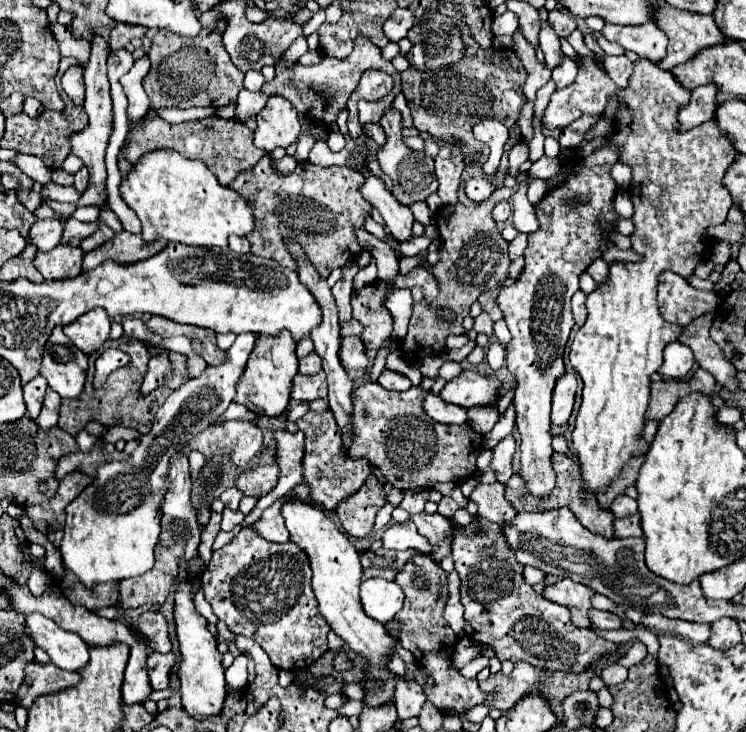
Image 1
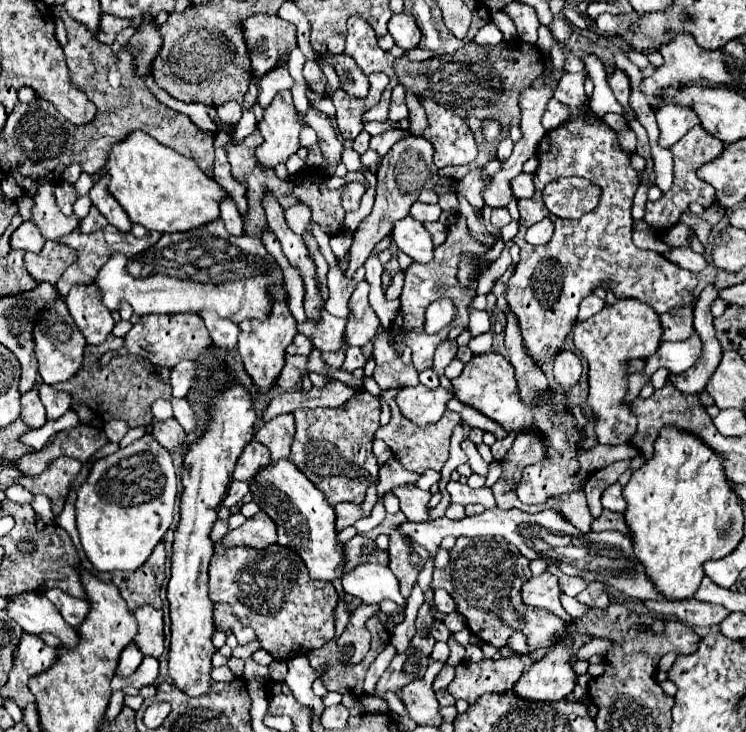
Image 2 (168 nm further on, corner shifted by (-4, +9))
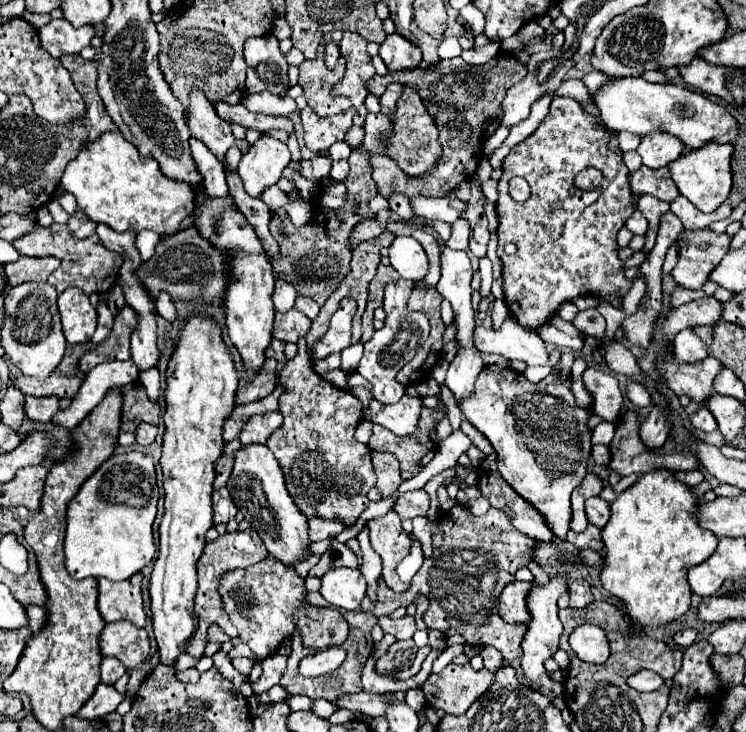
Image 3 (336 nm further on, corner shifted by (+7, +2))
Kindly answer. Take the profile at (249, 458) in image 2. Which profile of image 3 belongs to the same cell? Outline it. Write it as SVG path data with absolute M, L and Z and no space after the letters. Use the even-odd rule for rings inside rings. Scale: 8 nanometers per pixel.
M233 440L233 442L227 442L225 444L225 452L221 456L221 460L217 460L217 478L213 482L215 488L221 488L227 484L231 472L233 472L233 462L235 462L235 452L241 450L241 442L239 440Z

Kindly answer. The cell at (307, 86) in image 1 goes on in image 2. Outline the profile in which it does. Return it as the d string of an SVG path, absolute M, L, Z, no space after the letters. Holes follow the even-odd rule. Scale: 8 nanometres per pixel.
M358 15L348 19L348 41L346 41L346 55L350 55L362 73L376 73L382 71L388 75L390 83L382 95L382 119L378 113L364 113L364 121L388 121L388 107L390 107L390 93L399 84L396 73L392 69L394 57L388 51L382 51L376 41L374 29Z

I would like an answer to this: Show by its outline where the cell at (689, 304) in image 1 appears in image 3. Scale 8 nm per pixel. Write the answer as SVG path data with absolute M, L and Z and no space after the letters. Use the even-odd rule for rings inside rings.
M555 96L553 102L551 102L551 110L549 110L549 114L545 116L545 120L539 124L539 128L537 128L527 140L519 142L519 144L507 154L507 158L503 160L503 176L501 176L501 180L499 180L499 200L497 200L497 212L499 212L499 228L497 228L497 232L499 232L499 248L497 248L497 254L499 254L499 258L503 260L505 304L507 304L507 308L509 308L509 314L511 314L511 316L517 320L517 324L521 324L525 330L537 330L537 328L545 326L545 324L557 314L557 308L559 308L561 304L571 302L571 300L575 300L575 298L579 298L579 296L587 296L587 294L593 296L593 298L597 298L597 300L603 302L603 304L607 304L605 300L607 300L611 294L617 294L619 304L623 306L623 298L627 296L627 292L629 292L631 286L633 286L633 280L625 276L625 264L623 264L623 260L617 256L617 250L619 250L619 248L617 248L617 232L619 232L619 228L625 224L625 220L627 220L627 218L633 214L633 210L635 210L633 198L631 198L631 188L629 188L629 170L627 170L627 166L623 164L621 152L611 152L611 150L607 148L607 142L609 142L607 132L595 122L595 118L593 118L589 112L585 112L585 110L579 106L577 100L567 98L567 96ZM585 166L595 166L595 168L599 168L599 170L603 172L603 176L605 176L603 184L601 184L599 188L591 190L591 192L579 192L579 190L577 190L577 192L575 192L575 190L571 192L575 174L581 172ZM515 176L523 176L523 178L527 180L527 184L531 186L531 196L529 196L529 200L525 200L525 202L515 202L515 200L509 196L509 180L515 178ZM507 242L517 244L517 254L515 254L515 256L507 256L507 254L503 252L503 244L507 244Z

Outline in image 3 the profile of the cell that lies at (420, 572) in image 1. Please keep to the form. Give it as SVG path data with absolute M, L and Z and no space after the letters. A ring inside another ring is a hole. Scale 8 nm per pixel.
M387 512L387 516L369 520L369 534L371 534L371 546L383 560L383 580L393 592L403 592L407 586L399 580L395 566L409 554L411 538L401 528L401 518L397 512Z

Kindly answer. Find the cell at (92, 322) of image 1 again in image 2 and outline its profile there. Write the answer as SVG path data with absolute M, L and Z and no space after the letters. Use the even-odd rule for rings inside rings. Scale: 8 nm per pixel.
M96 283L76 285L76 289L70 289L66 305L86 341L90 345L104 343L114 327L114 319L108 307L100 301L100 289L96 289Z

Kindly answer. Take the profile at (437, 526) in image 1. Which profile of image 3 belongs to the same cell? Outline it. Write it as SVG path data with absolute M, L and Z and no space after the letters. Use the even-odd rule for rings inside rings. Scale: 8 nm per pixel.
M371 450L371 458L373 458L373 466L375 466L375 474L377 474L377 484L375 488L383 494L383 498L391 498L401 480L401 470L399 470L399 460L389 454L389 452L379 452L379 450Z

